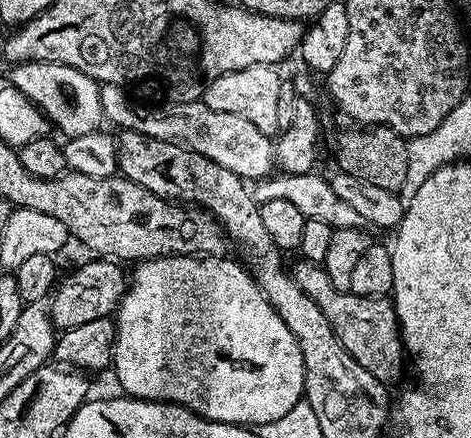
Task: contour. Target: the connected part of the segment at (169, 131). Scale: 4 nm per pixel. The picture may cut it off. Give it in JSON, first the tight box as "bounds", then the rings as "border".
{"bounds":[100,83,275,181],"border":[[[106,83],[100,86],[100,101],[104,120],[125,131],[136,131],[150,139],[160,139],[170,143],[181,143],[192,151],[217,161],[224,169],[237,173],[245,181],[260,181],[268,178],[267,166],[272,166],[275,144],[272,136],[261,133],[257,125],[237,117],[237,113],[221,113],[209,109],[202,98],[183,99],[180,103],[159,103],[152,111],[138,111],[127,103],[126,91],[120,84]]]}

